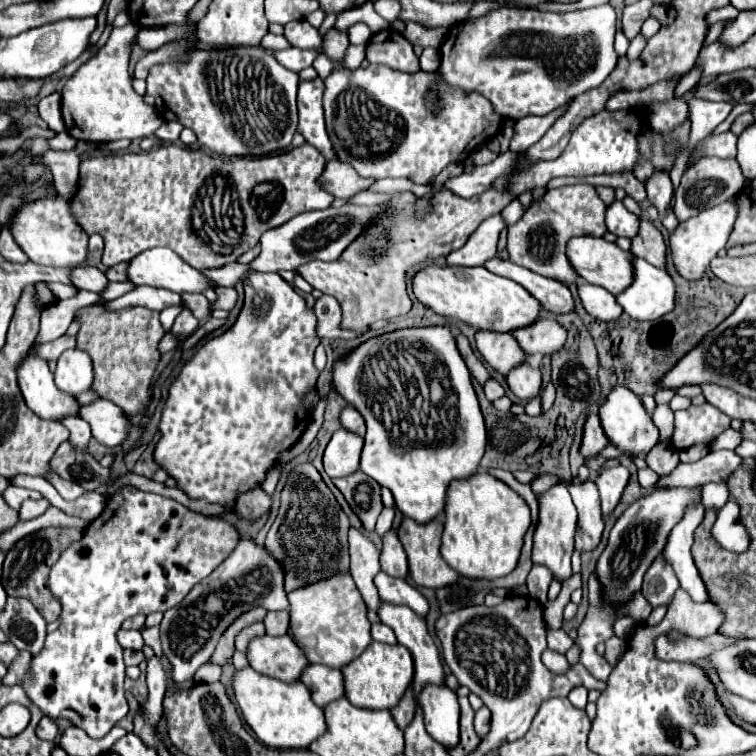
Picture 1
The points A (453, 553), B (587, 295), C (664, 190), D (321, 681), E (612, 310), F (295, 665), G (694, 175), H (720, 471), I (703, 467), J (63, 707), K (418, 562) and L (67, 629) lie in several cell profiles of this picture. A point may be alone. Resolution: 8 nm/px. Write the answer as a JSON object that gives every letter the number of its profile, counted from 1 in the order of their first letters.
{"A":1,"B":2,"C":3,"D":4,"E":2,"F":5,"G":6,"H":7,"I":7,"J":8,"K":9,"L":8}

